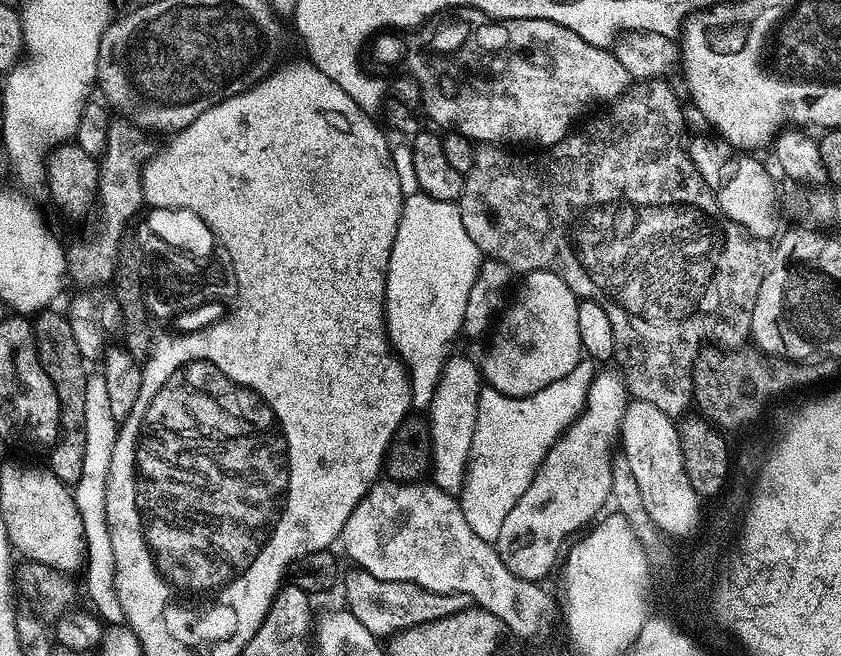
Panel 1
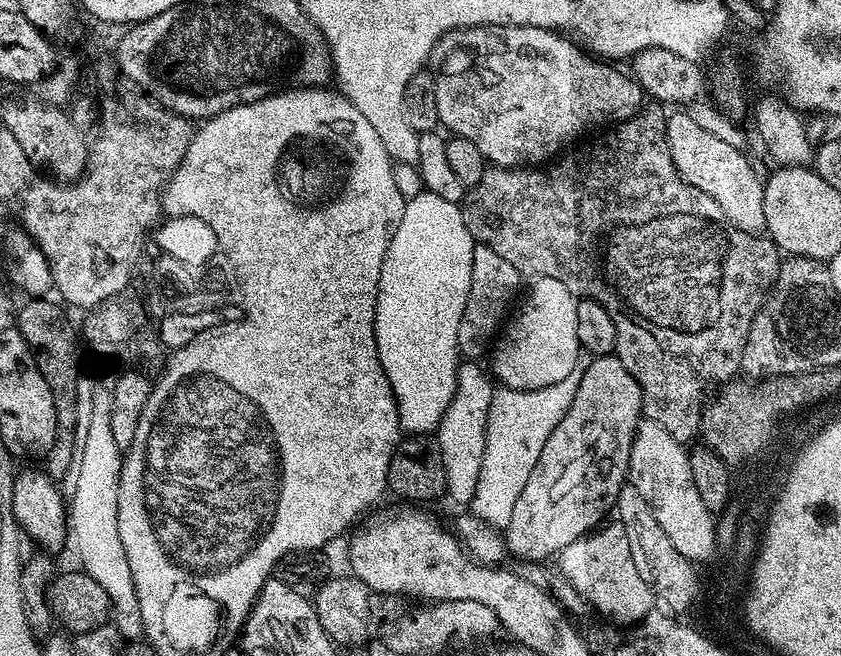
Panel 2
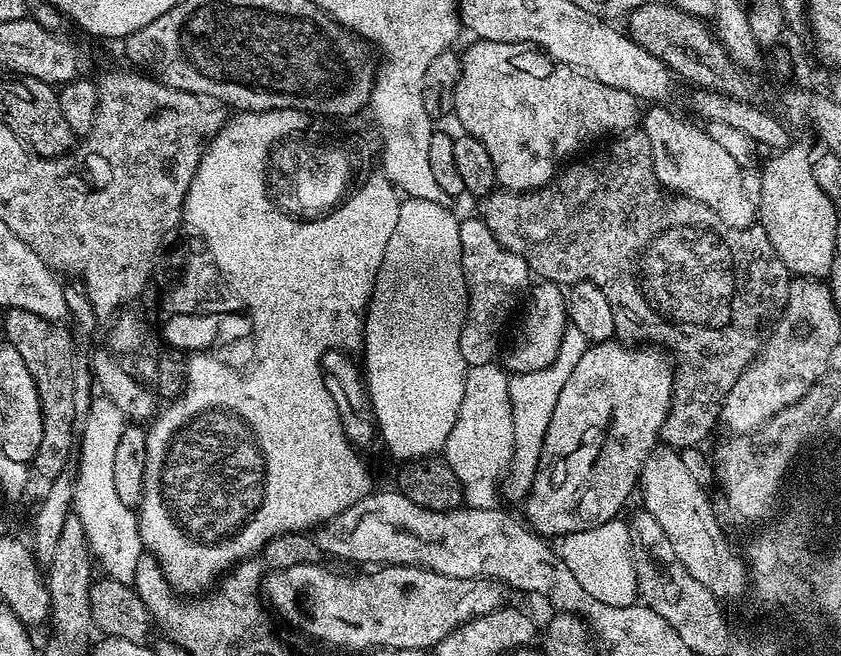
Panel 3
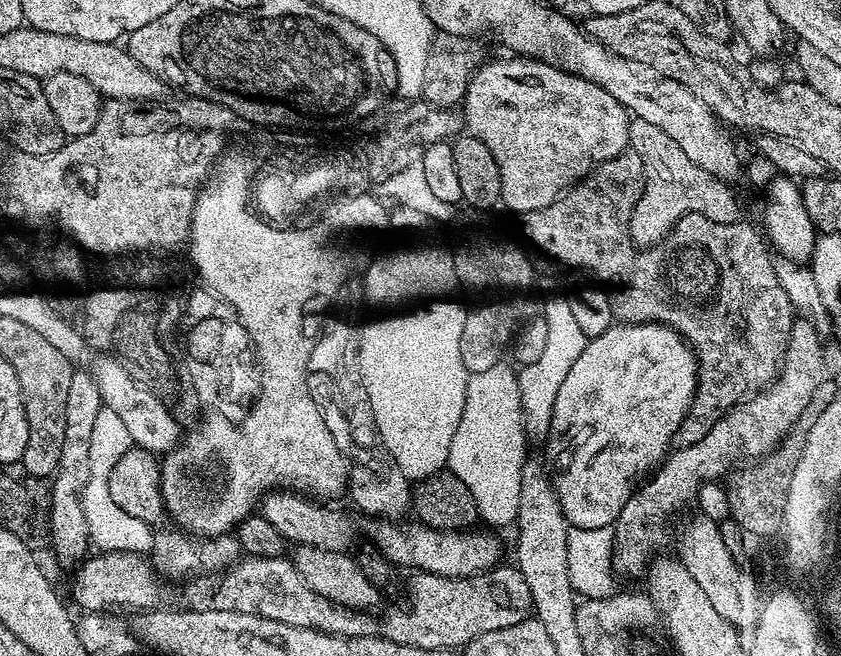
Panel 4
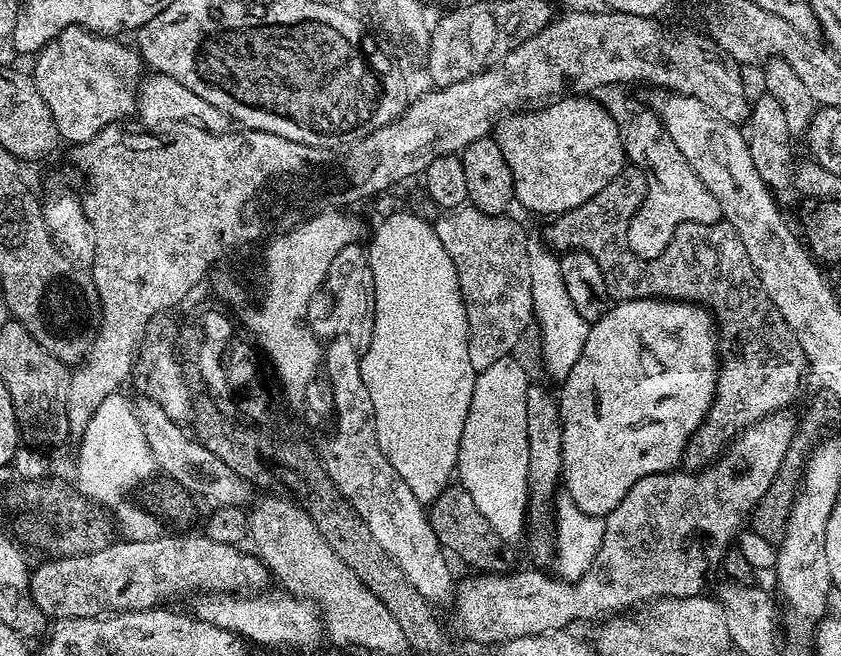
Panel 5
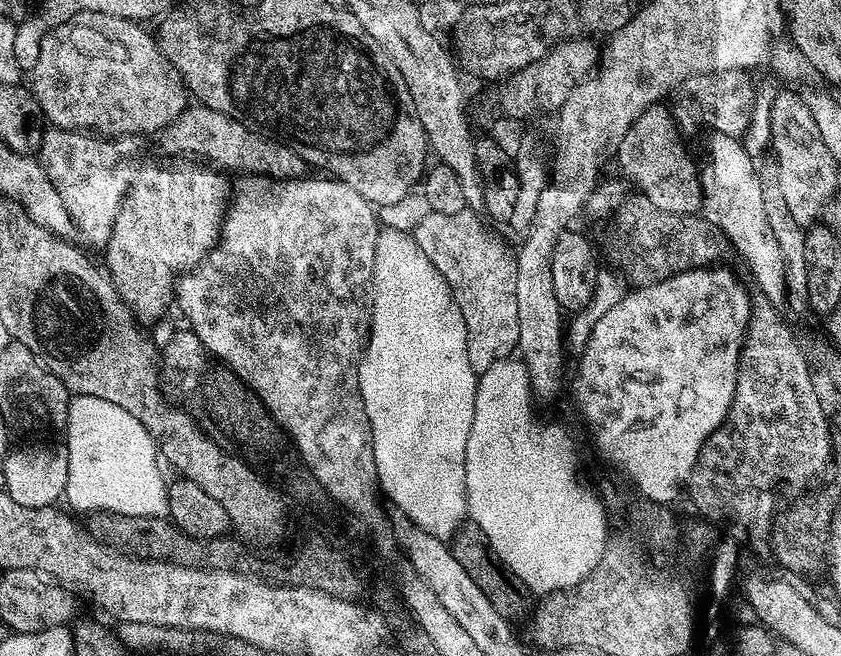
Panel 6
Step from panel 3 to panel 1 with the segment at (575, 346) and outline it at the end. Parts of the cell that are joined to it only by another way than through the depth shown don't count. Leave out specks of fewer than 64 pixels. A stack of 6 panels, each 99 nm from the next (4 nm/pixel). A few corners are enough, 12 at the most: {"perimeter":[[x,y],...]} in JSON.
{"perimeter":[[581,359],[533,396],[481,387],[458,493],[495,545],[546,454],[584,411]]}

